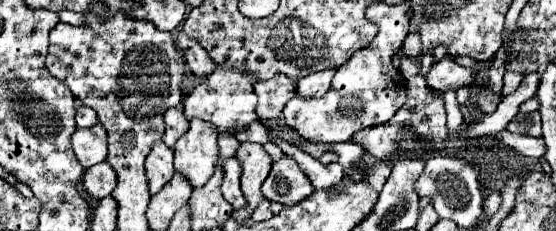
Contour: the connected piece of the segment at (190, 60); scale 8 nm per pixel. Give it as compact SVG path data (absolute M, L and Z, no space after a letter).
M178 32L176 46L184 54L184 60L186 60L188 68L192 70L192 74L198 76L200 80L204 80L214 70L216 64L210 60L210 56L206 54L206 50L196 40L188 38L184 32Z

